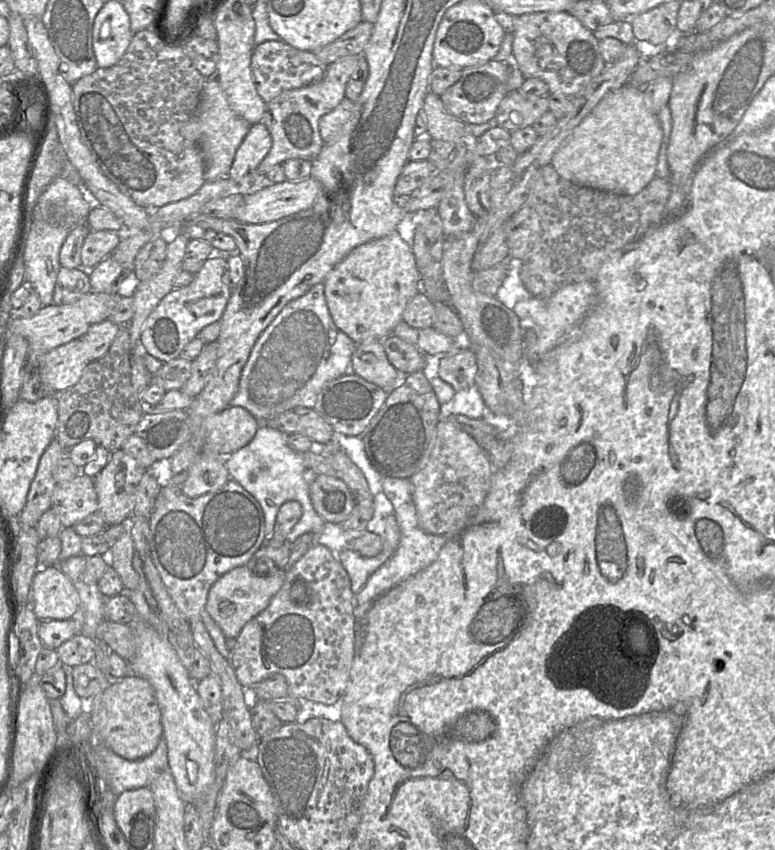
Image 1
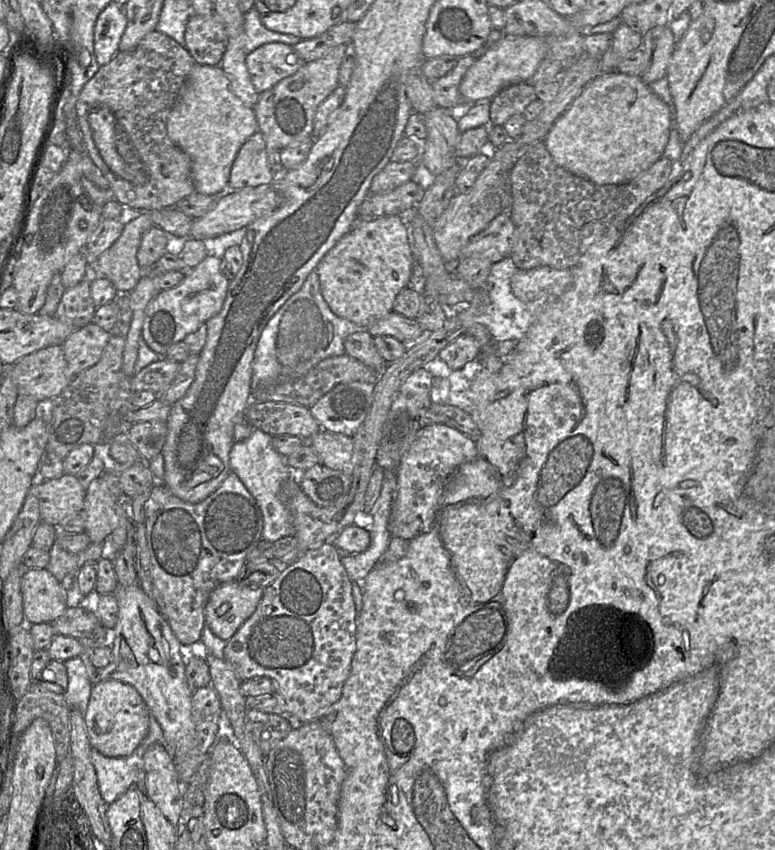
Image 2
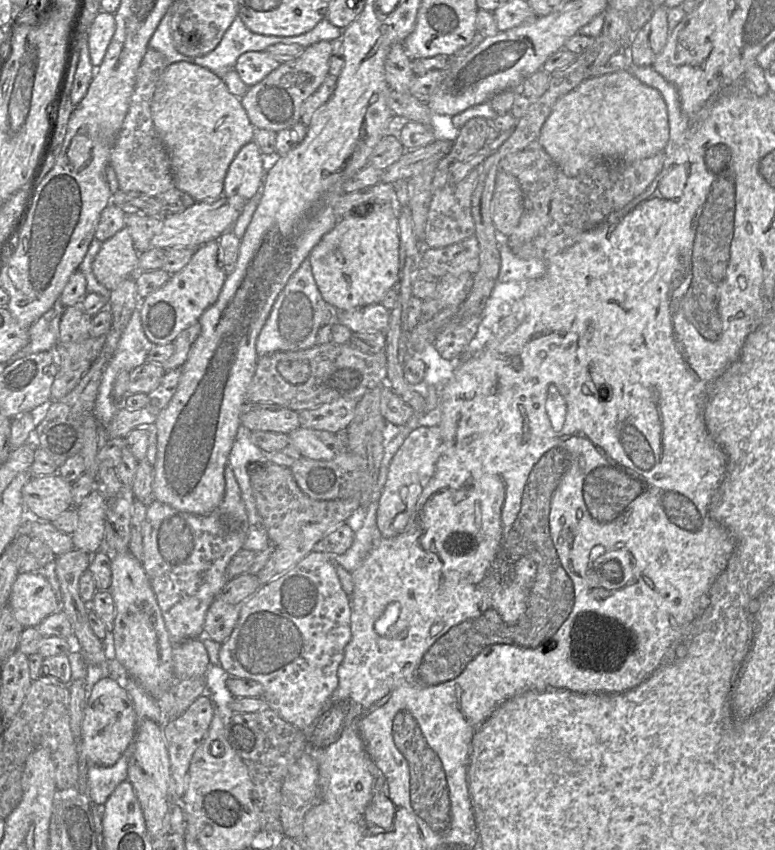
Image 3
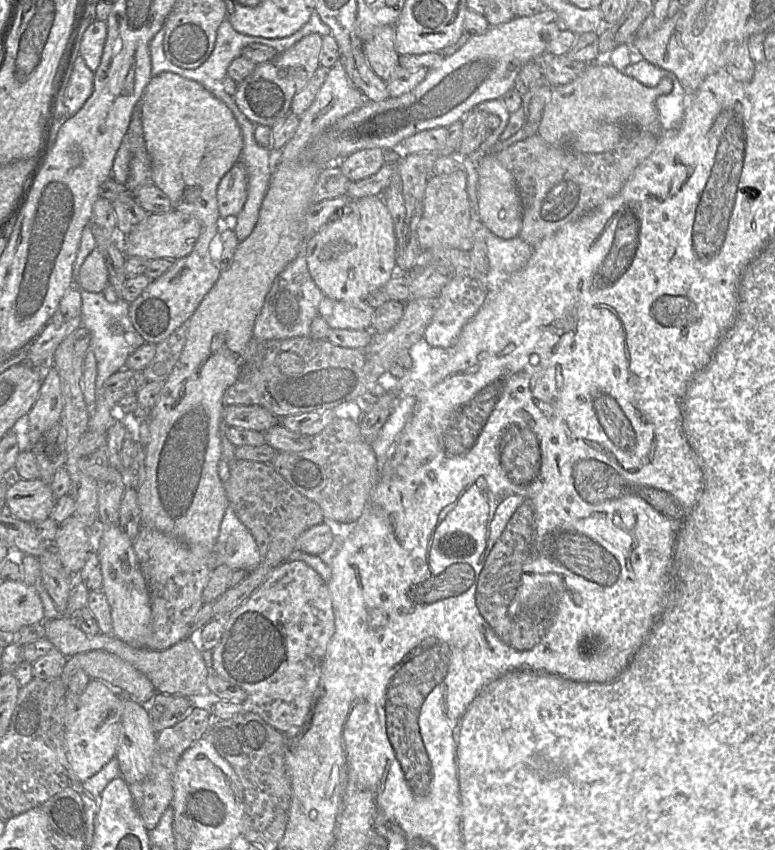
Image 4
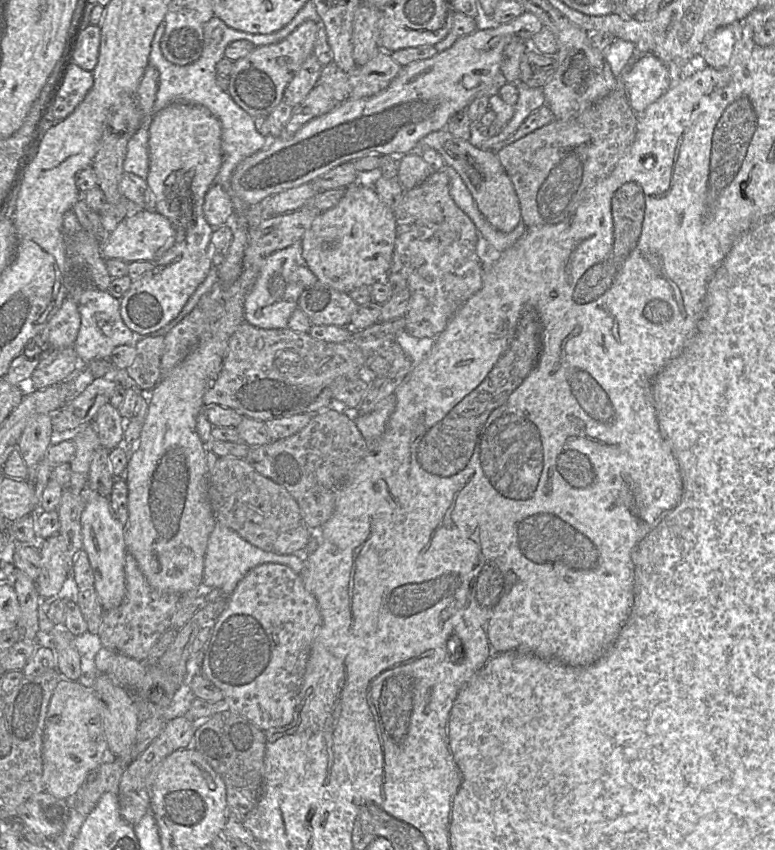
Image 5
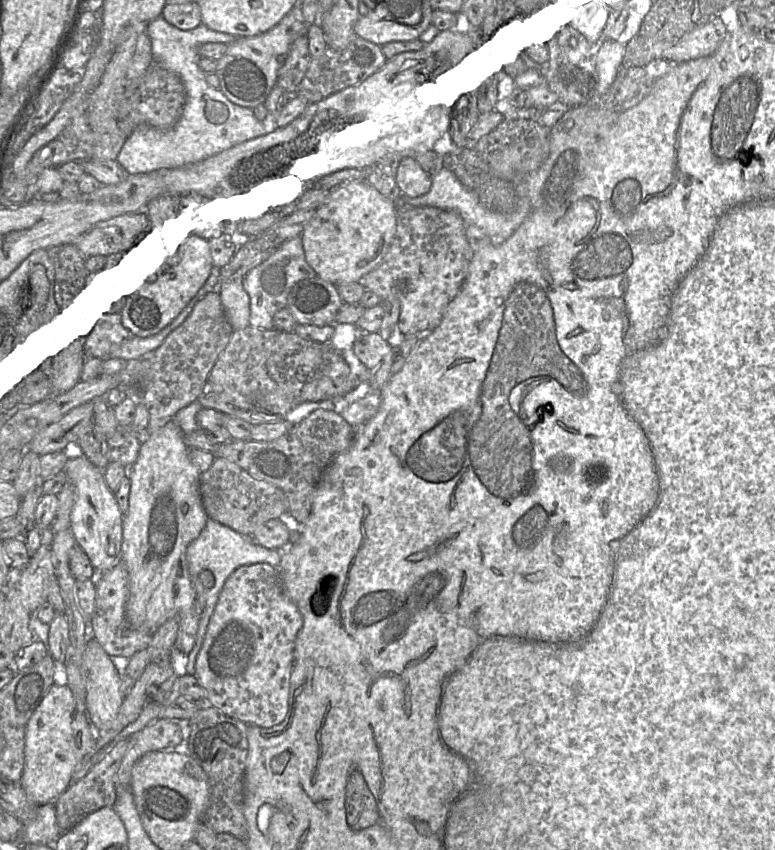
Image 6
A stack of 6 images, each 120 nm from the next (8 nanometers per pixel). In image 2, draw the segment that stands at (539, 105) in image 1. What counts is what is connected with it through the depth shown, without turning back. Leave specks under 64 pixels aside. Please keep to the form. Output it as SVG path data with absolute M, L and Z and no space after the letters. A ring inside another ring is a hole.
M520 82L505 87L489 102L490 125L503 126L511 116L522 114L536 99L533 84L530 82Z

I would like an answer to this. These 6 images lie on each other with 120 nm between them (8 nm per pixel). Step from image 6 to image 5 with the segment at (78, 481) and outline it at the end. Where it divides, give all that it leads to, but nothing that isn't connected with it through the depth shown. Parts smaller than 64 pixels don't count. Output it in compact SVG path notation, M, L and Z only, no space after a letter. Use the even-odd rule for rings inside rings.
M87 486L81 493L84 509L81 514L83 548L89 558L94 573L94 588L99 596L102 607L111 610L118 607L126 593L125 585L125 530L115 517L109 498L100 495Z

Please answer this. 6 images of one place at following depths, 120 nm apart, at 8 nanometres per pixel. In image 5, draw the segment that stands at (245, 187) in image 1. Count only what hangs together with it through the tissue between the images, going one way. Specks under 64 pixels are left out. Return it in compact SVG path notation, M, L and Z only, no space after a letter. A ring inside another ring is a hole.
M214 183L204 197L203 211L213 228L229 223L234 213L230 193L221 184Z

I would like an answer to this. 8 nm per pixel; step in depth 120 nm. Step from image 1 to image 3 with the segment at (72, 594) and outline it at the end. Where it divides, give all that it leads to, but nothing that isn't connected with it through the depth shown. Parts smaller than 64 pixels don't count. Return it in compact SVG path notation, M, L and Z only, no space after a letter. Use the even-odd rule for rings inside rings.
M41 572L18 574L7 604L23 629L35 628L46 617L61 610L60 601Z

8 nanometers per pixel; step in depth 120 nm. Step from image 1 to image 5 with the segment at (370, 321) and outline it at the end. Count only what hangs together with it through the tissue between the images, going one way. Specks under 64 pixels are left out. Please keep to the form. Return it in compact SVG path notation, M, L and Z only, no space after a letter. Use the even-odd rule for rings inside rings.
M368 179L359 180L346 187L338 204L321 212L305 231L301 239L302 257L318 281L348 294L359 286L371 286L380 278L388 278L395 240L396 220L393 211L379 198Z

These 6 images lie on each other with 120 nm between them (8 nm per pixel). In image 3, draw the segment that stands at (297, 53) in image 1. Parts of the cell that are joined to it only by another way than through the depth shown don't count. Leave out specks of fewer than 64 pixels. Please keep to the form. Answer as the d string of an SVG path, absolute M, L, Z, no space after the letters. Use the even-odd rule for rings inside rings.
M249 51L237 60L234 69L241 80L251 87L262 81L281 63L267 51Z

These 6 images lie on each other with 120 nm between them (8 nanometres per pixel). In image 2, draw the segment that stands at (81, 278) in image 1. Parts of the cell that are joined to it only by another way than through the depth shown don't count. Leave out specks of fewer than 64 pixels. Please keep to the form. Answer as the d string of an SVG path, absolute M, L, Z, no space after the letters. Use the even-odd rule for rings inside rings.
M84 278L76 286L66 288L59 302L55 317L67 325L79 329L93 322L96 306L91 297L91 282Z

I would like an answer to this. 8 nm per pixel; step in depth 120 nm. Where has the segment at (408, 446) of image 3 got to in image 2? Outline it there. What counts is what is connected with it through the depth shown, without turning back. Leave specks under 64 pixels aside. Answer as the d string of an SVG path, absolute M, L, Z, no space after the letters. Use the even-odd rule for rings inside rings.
M445 424L421 428L397 467L396 490L388 519L391 537L411 540L428 532L446 482L461 464L477 456L475 442L459 430Z

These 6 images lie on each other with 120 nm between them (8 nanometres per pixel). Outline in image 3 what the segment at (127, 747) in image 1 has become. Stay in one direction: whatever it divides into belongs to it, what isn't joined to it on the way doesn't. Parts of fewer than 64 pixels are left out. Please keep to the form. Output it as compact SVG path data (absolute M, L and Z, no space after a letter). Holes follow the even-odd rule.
M110 677L100 679L86 701L78 757L85 759L89 766L114 765L135 739L138 720L128 692Z

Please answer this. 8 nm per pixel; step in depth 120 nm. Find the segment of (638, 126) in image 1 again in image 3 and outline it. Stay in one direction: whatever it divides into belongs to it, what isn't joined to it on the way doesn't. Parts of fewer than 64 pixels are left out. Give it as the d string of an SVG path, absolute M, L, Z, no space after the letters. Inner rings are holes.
M627 70L591 77L556 101L541 128L538 141L568 177L575 177L603 160L629 163L648 158L668 149L667 105L657 89L643 84Z

